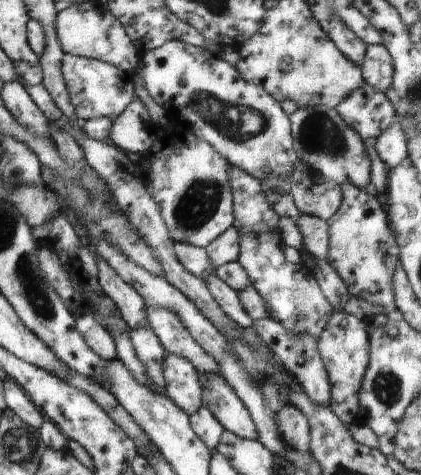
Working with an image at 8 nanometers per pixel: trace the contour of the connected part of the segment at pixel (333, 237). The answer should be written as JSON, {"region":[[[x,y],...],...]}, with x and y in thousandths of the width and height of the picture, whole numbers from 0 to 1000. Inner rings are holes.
{"region":[[[812,385],[810,398],[815,419],[808,438],[777,467],[777,549],[817,592],[831,623],[898,640],[926,674],[952,676],[957,665],[938,642],[933,617],[933,581],[948,552],[948,518],[905,425],[865,398],[831,385]]]}

